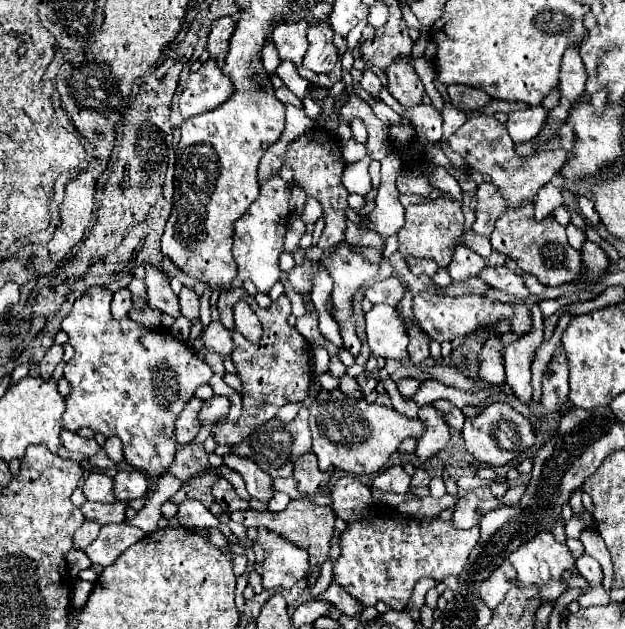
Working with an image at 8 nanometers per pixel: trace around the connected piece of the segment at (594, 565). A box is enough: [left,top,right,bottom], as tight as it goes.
[576,554,602,588]

